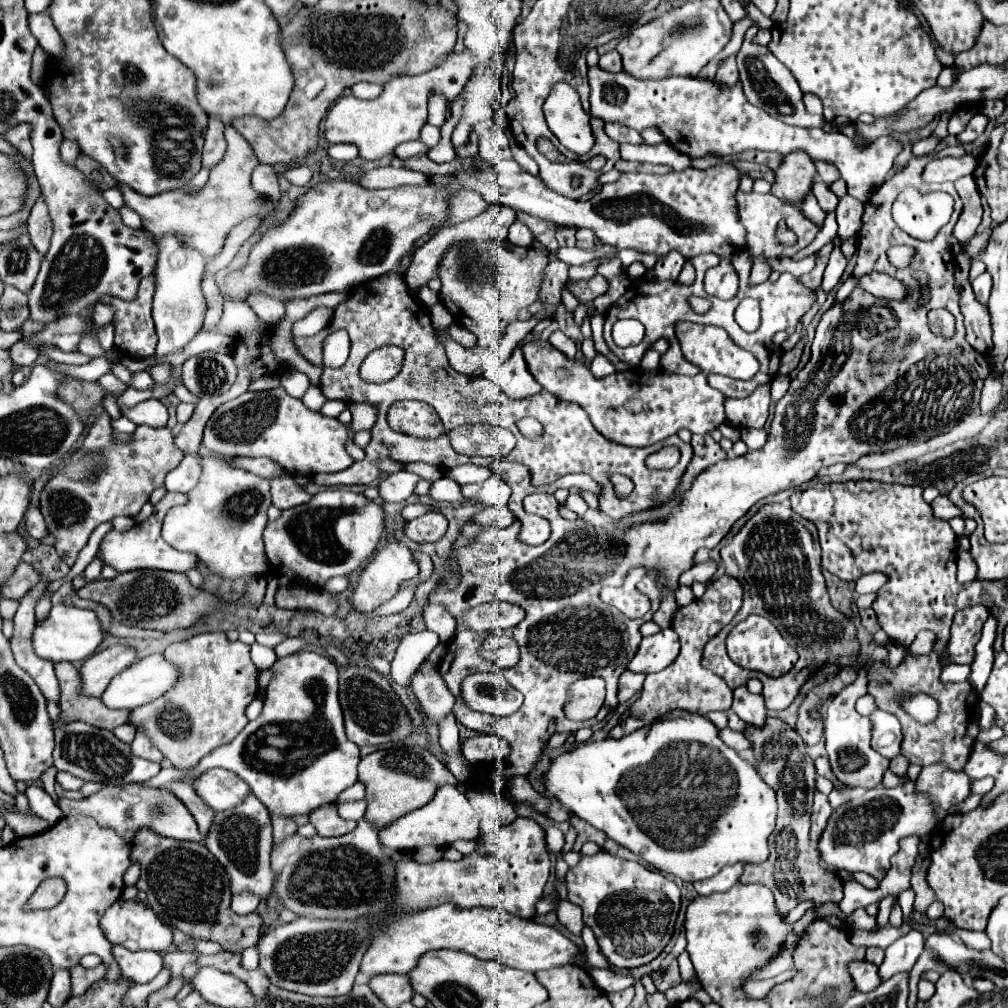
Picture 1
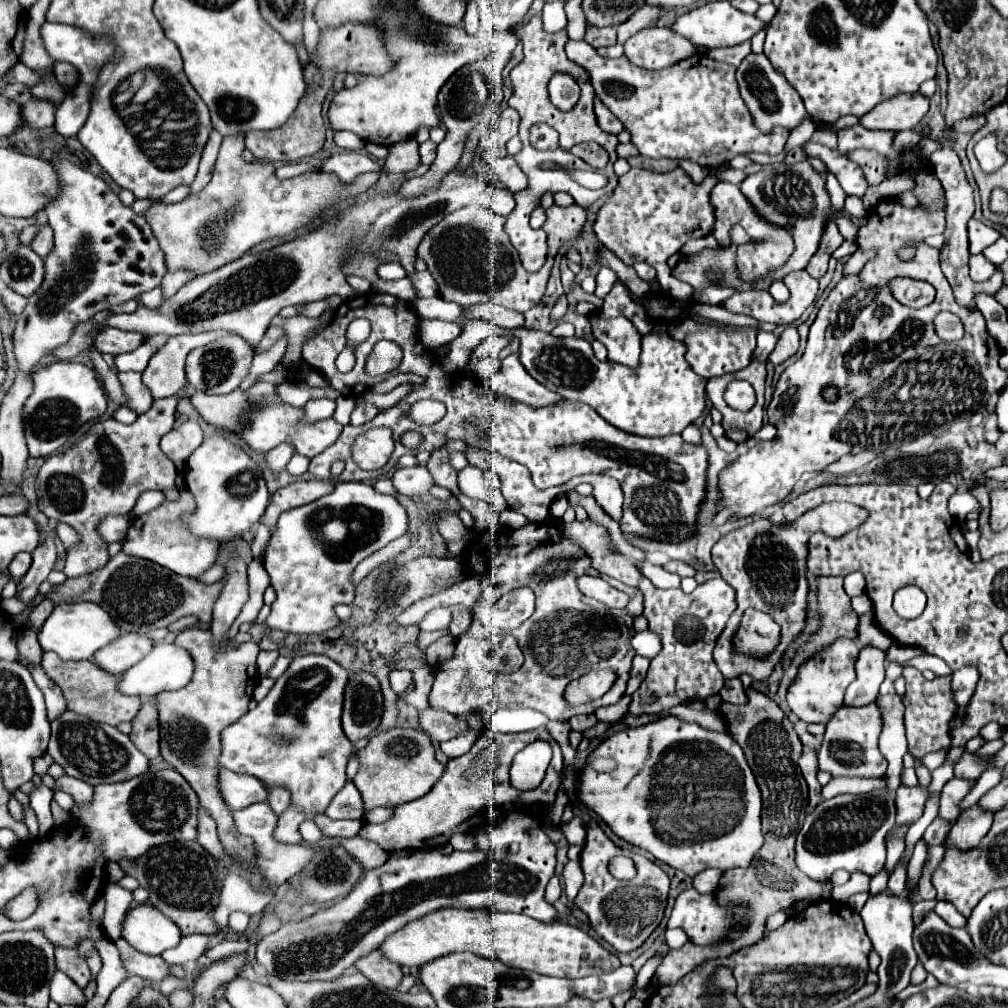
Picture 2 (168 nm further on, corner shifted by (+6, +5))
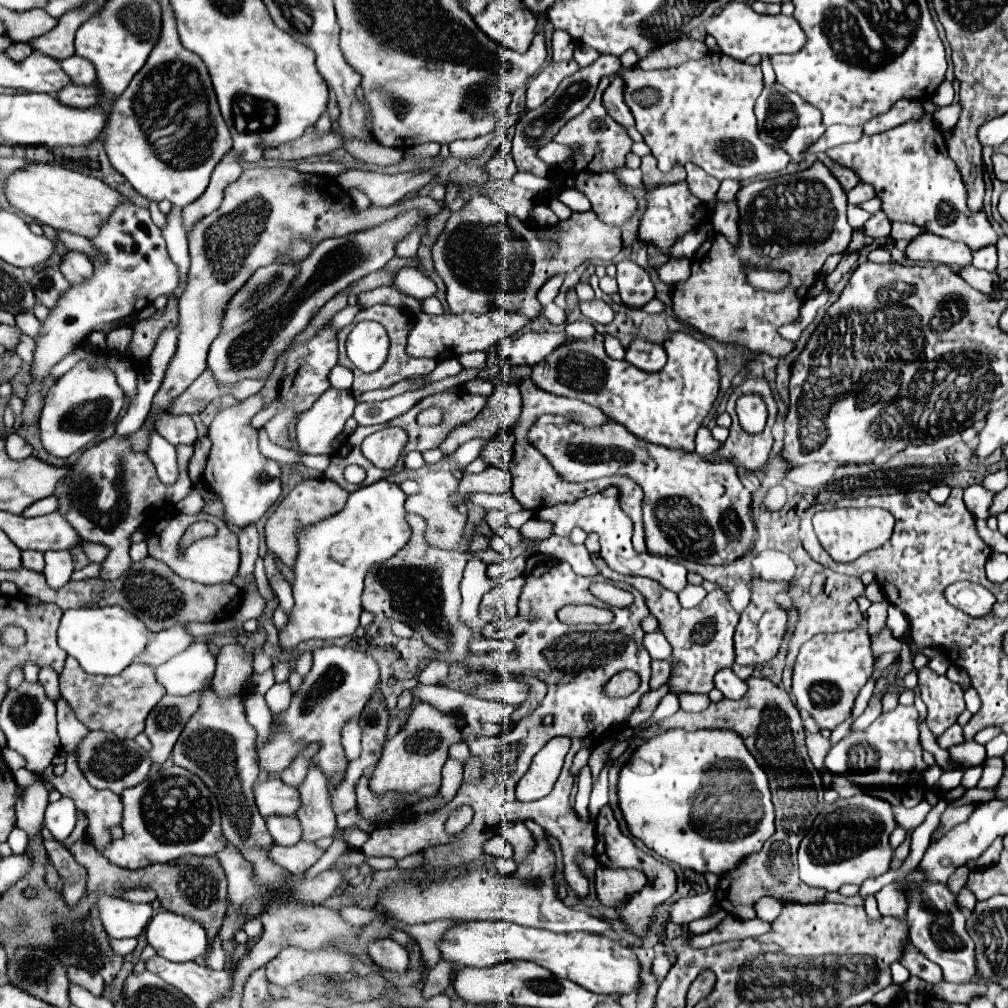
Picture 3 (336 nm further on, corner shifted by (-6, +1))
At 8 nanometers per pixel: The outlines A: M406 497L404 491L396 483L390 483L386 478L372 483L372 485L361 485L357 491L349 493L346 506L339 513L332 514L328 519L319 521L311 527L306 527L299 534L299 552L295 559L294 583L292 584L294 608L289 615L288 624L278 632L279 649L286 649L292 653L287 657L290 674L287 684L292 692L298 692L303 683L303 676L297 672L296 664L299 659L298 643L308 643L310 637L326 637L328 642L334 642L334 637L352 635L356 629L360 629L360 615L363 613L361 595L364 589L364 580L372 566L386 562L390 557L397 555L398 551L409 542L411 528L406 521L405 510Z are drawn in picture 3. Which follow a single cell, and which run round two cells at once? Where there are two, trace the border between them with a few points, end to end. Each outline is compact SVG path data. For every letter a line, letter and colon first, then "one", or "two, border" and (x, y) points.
A: one

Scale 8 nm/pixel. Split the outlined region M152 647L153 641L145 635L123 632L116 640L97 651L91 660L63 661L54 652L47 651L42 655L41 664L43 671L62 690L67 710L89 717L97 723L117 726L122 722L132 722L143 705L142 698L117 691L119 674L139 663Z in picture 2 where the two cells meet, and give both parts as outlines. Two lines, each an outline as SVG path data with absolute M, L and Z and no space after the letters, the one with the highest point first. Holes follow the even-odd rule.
M123 632L116 640L97 651L91 660L103 671L122 674L146 657L152 647L153 641L145 635Z
M51 651L44 652L41 660L43 671L60 687L66 698L67 710L73 713L89 717L97 723L117 726L122 722L132 722L143 705L142 698L117 691L119 674L103 671L92 660L63 661Z

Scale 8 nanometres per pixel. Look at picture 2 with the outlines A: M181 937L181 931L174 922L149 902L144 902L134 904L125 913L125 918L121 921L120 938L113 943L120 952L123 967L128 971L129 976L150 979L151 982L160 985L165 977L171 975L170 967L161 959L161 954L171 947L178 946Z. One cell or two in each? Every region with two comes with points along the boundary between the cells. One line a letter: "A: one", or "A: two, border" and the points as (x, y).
A: two, border (120, 938), (123, 938), (137, 950), (160, 956)

